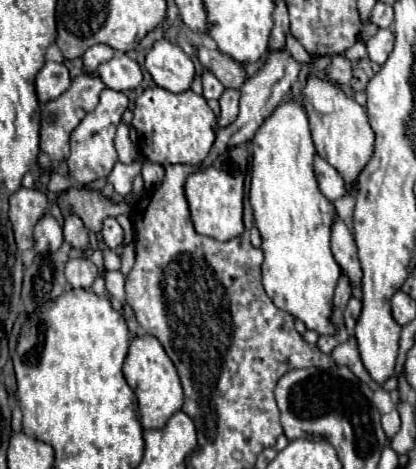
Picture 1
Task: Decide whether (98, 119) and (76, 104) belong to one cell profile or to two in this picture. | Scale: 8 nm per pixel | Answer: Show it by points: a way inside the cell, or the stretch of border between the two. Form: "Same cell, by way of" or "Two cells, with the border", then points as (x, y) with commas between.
Two cells, with the border (67, 160), (70, 154), (72, 131), (80, 124), (86, 113), (92, 112), (96, 108), (100, 93), (107, 88)

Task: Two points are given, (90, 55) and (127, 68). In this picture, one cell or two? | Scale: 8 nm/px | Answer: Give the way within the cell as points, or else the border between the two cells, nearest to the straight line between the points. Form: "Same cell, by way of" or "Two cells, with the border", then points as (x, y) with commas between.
Two cells, with the border (97, 76), (97, 68), (101, 66), (102, 63), (106, 63), (106, 61), (110, 61), (110, 59), (113, 59), (116, 53)

